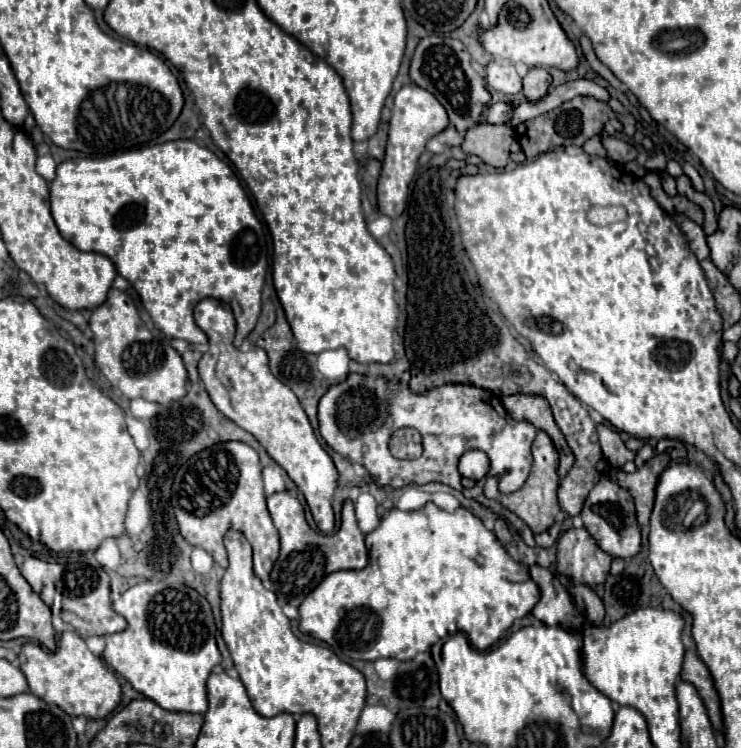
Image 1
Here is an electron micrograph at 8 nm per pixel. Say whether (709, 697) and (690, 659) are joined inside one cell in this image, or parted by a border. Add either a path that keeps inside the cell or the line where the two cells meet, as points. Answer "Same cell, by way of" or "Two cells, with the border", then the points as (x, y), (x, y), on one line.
Same cell, by way of (698, 680)

